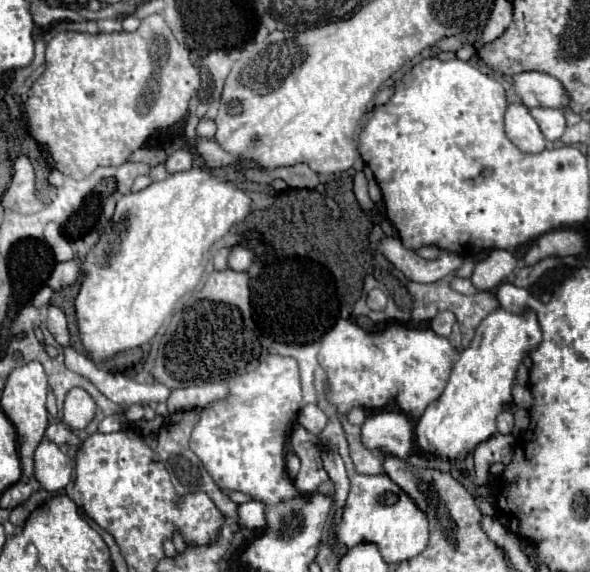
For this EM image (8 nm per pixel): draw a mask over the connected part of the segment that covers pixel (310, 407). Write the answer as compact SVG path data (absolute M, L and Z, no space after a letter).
M306 404L298 414L298 424L302 424L310 434L318 436L328 424L328 416L316 404Z

